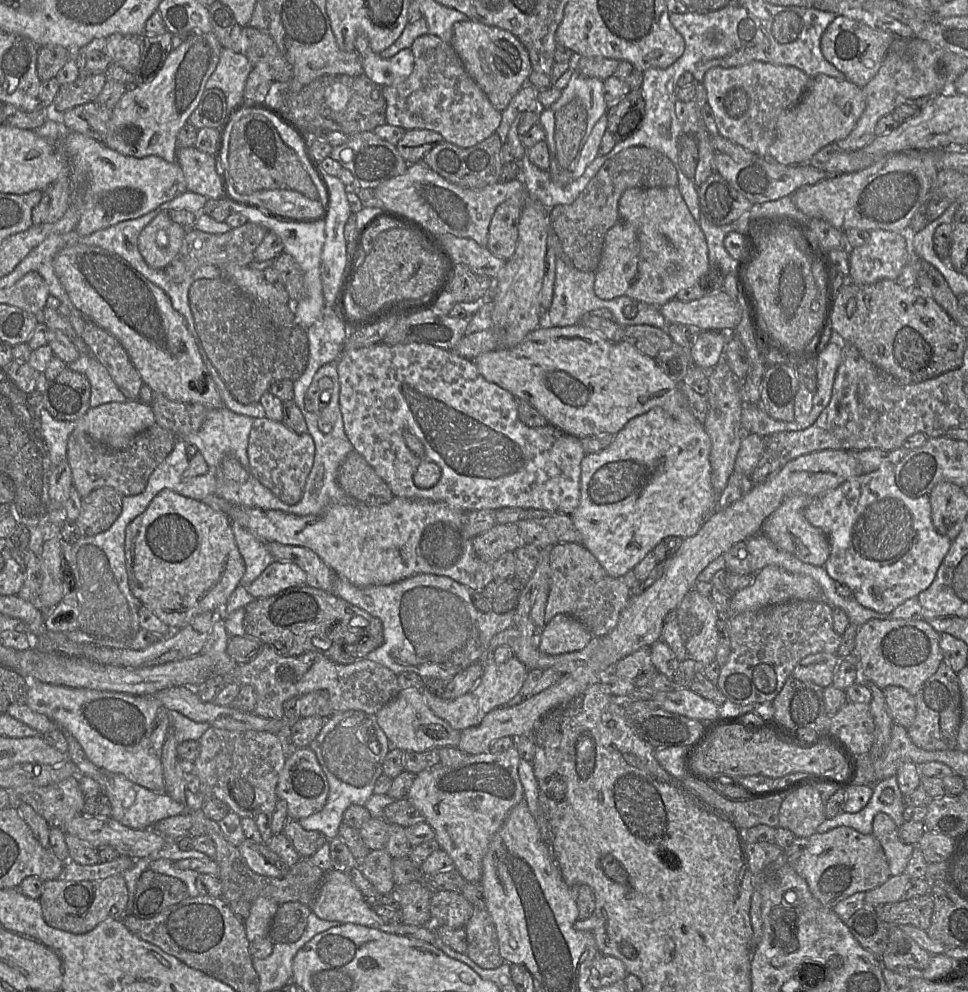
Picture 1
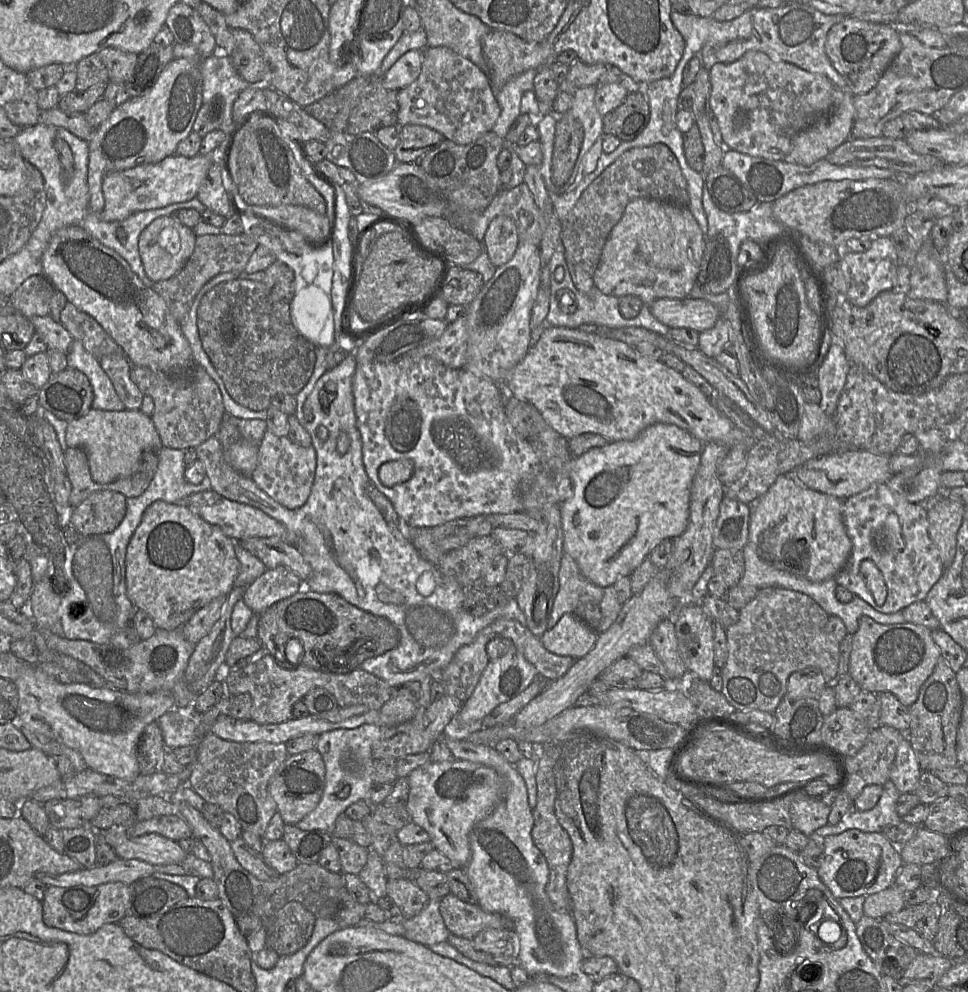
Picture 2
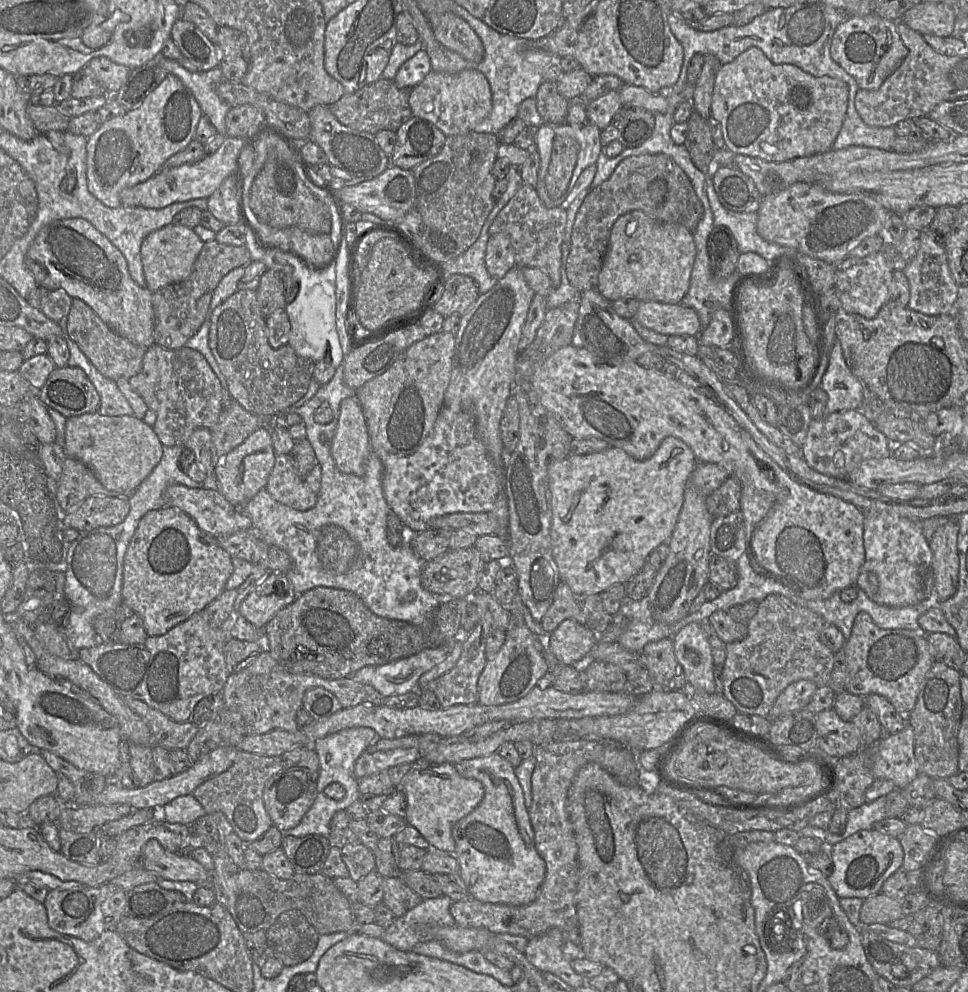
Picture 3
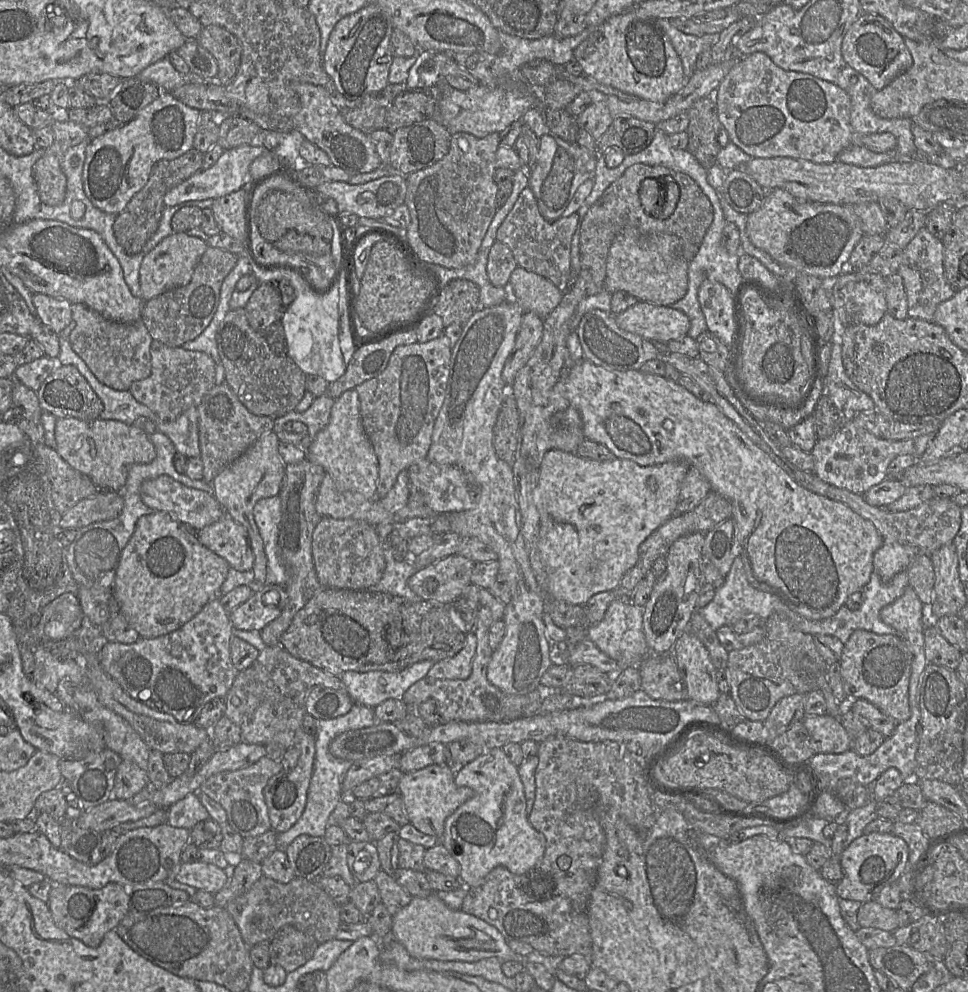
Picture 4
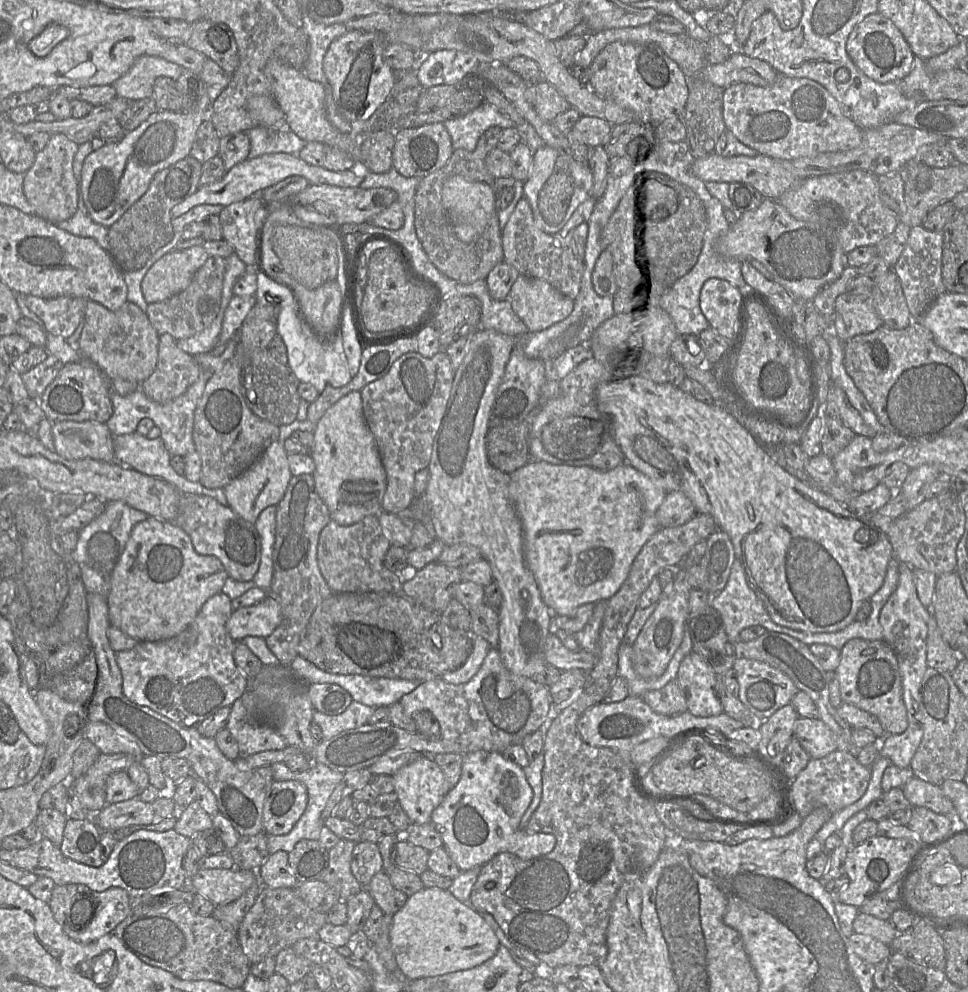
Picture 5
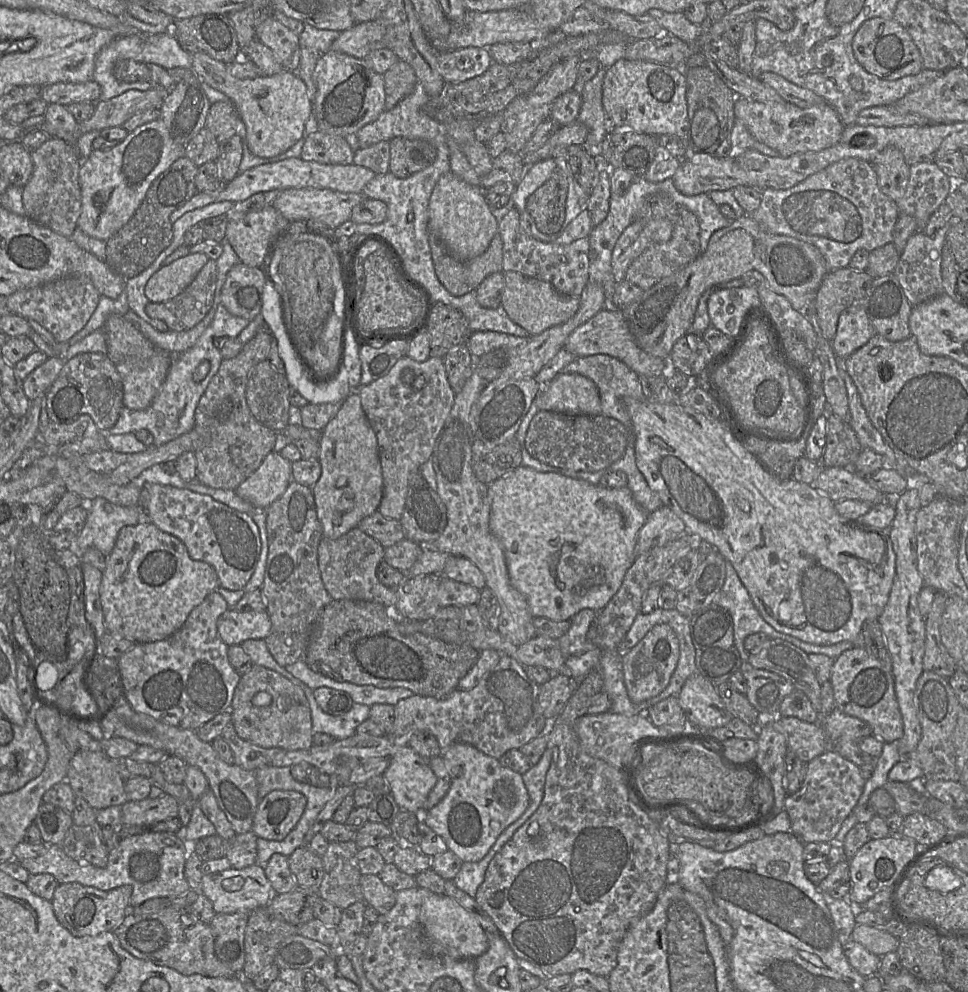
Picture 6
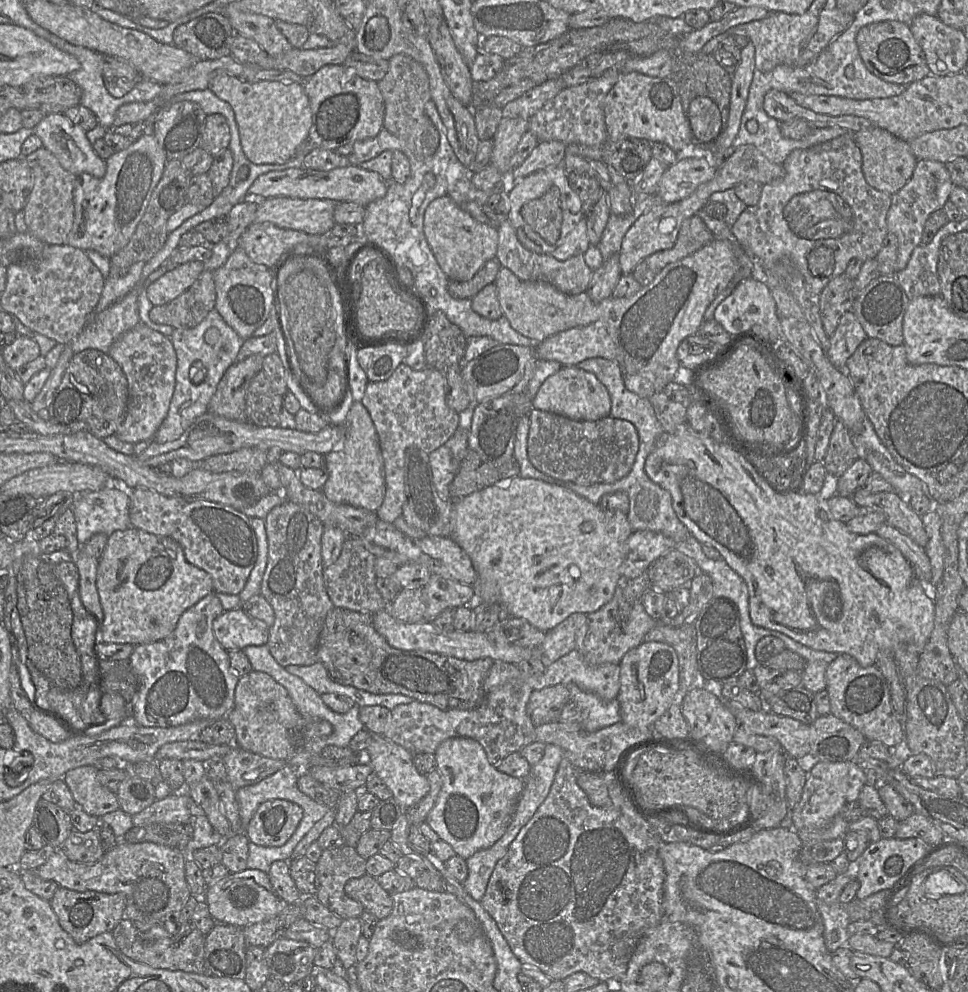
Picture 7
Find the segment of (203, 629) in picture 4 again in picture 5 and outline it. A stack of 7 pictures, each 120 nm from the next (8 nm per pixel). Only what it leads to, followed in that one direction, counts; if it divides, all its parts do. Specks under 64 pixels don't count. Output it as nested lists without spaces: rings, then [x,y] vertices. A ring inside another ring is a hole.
[[[222,592],[209,598],[194,620],[177,636],[156,642],[139,642],[130,650],[116,653],[122,675],[122,691],[133,703],[145,706],[183,727],[196,728],[199,723],[223,707],[231,705],[246,690],[248,678],[236,666],[233,651],[235,641],[226,630],[233,608],[231,599]]]

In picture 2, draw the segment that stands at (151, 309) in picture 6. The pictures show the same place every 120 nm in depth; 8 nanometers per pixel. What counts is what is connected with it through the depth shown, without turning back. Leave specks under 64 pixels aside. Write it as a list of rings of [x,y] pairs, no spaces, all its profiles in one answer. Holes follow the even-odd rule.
[[[245,233],[196,236],[194,251],[184,267],[173,277],[155,282],[152,290],[163,298],[171,315],[181,326],[201,288],[218,274],[242,273],[257,246],[258,243]]]

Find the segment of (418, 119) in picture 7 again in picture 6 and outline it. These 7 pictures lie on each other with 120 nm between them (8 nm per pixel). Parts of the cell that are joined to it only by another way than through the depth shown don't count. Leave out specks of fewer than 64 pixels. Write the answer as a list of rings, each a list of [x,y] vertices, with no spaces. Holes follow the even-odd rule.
[[[398,60],[383,77],[386,110],[392,109],[409,96],[418,82],[413,68],[402,60]]]

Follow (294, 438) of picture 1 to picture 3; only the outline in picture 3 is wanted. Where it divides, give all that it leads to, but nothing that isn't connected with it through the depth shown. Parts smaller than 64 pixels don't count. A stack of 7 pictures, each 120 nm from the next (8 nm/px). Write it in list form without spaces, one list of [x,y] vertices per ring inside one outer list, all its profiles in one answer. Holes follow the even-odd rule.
[[[275,454],[275,463],[265,489],[280,503],[295,510],[306,511],[315,506],[320,484],[319,464],[305,477],[301,477],[290,454]]]

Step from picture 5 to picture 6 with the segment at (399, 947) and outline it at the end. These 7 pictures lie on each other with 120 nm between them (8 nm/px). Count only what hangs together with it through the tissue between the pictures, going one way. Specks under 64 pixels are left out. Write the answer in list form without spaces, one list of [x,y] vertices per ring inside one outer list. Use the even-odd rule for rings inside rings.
[[[431,894],[421,905],[419,921],[433,956],[475,959],[488,948],[487,933],[476,919],[445,894]]]

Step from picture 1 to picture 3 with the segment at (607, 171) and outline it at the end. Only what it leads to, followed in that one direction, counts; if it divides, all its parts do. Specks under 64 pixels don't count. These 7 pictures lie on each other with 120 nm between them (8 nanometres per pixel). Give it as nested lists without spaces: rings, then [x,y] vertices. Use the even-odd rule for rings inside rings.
[[[643,154],[623,159],[607,180],[587,194],[575,217],[566,263],[566,275],[570,284],[579,292],[597,289],[598,276],[607,251],[612,226],[620,216],[634,210],[641,210],[659,222],[681,224],[691,233],[696,231],[697,225],[704,215],[703,204],[697,197],[689,178],[668,155]],[[656,180],[662,180],[667,185],[667,193],[662,204],[655,204],[649,196],[649,185]]]

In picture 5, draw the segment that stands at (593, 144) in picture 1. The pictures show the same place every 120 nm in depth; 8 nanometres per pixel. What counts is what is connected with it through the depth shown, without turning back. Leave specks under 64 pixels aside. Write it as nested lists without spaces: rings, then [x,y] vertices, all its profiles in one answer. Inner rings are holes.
[[[547,145],[540,147],[532,157],[532,168],[523,185],[523,196],[530,204],[536,227],[547,234],[557,234],[578,206],[590,196],[593,175],[588,164],[581,164]]]

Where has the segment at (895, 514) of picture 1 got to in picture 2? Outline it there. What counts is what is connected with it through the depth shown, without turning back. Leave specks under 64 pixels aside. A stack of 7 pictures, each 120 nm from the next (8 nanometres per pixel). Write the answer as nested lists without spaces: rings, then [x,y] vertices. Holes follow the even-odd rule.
[[[877,483],[843,500],[842,515],[852,550],[845,566],[834,576],[835,582],[884,614],[902,611],[914,602],[924,601],[945,570],[939,550],[928,534],[927,510],[908,502],[892,491],[887,483]],[[863,560],[872,561],[883,576],[887,596],[882,605],[874,601],[860,575]]]

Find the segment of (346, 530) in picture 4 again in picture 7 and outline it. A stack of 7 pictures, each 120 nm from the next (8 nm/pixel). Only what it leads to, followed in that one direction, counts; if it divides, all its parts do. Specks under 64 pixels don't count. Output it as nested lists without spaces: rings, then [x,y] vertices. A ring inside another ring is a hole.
[[[359,537],[346,538],[339,558],[323,570],[325,589],[334,607],[363,614],[375,614],[388,608],[389,604],[382,598],[376,586],[375,559]]]

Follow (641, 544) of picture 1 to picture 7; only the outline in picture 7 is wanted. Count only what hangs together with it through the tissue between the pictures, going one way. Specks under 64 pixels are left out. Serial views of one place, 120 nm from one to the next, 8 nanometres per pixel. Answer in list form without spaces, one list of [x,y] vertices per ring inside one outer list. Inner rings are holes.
[[[519,475],[453,501],[450,538],[465,551],[476,571],[477,580],[472,585],[475,589],[475,602],[497,604],[501,607],[504,616],[523,618],[535,628],[547,632],[571,614],[595,612],[612,599],[617,587],[622,584],[620,567],[624,560],[624,545],[632,532],[625,513],[604,510],[600,505],[589,502],[567,488],[537,479],[523,478]]]

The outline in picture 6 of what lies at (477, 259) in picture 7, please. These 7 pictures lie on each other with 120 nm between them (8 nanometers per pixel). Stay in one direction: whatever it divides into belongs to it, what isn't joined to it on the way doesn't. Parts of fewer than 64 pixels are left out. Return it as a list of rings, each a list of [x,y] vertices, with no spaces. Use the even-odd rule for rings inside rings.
[[[452,172],[439,178],[428,203],[428,233],[438,238],[453,258],[467,261],[483,254],[498,233],[498,222],[481,186],[472,186]]]

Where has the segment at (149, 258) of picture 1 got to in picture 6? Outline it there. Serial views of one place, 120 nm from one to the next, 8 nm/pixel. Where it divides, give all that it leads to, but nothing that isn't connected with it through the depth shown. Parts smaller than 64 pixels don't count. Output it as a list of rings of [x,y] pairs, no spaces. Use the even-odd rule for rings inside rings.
[[[191,253],[160,267],[145,286],[149,302],[167,302],[178,296],[192,283],[208,260],[203,253]]]

